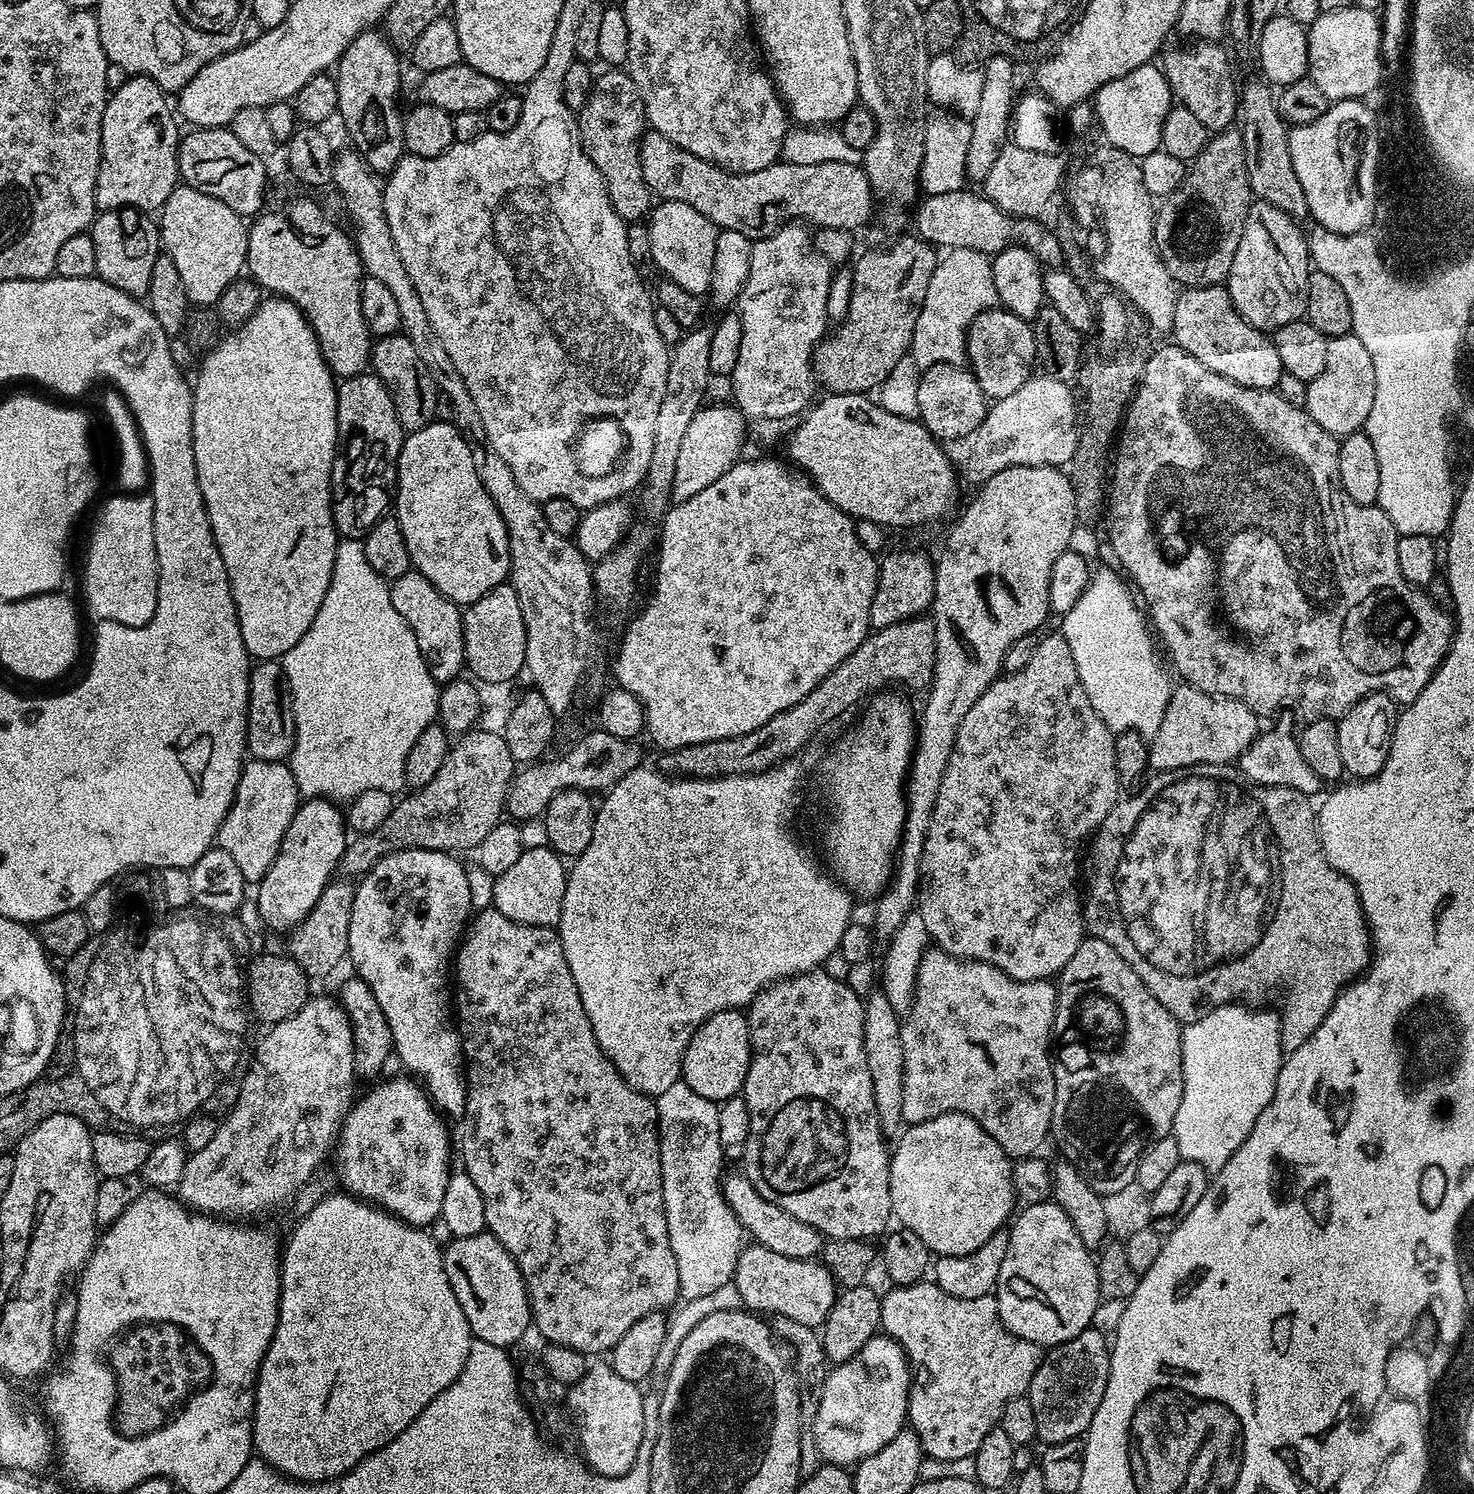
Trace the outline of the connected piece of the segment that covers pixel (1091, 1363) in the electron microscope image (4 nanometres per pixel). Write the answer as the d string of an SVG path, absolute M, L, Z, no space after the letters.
M1094 1326L1068 1339L1062 1344L1051 1347L1040 1361L1034 1378L1030 1378L1030 1386L1027 1390L1027 1398L1034 1409L1034 1426L1036 1427L1036 1440L1041 1445L1056 1445L1062 1442L1083 1437L1093 1421L1094 1411L1102 1402L1102 1394L1106 1390L1106 1382L1109 1381L1109 1358L1111 1347L1107 1335L1104 1336Z

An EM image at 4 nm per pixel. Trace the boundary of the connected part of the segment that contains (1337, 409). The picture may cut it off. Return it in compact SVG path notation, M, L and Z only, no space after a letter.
M1355 334L1333 336L1326 346L1326 364L1312 381L1307 383L1308 393L1304 408L1330 434L1338 438L1361 431L1368 420L1370 406L1374 406L1374 362L1366 346Z

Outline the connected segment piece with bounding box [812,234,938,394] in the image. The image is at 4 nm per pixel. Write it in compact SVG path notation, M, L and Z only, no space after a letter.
M915 234L904 236L885 248L872 248L860 257L855 257L850 271L853 278L853 290L850 294L849 313L838 324L836 333L825 335L812 353L812 371L821 389L832 394L871 393L879 389L880 383L894 370L894 366L903 356L909 355L911 338L914 337L915 322L922 310L926 290L938 261L938 252L927 240L921 240Z

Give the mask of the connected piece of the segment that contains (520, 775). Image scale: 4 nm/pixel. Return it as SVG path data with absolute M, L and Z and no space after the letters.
M603 730L595 731L586 733L569 752L562 753L557 760L533 762L515 773L506 805L507 815L513 821L523 822L543 817L550 798L567 788L581 788L589 794L603 793L626 778L630 770L645 763L644 752L639 748L639 743L614 738L614 734L606 734Z

